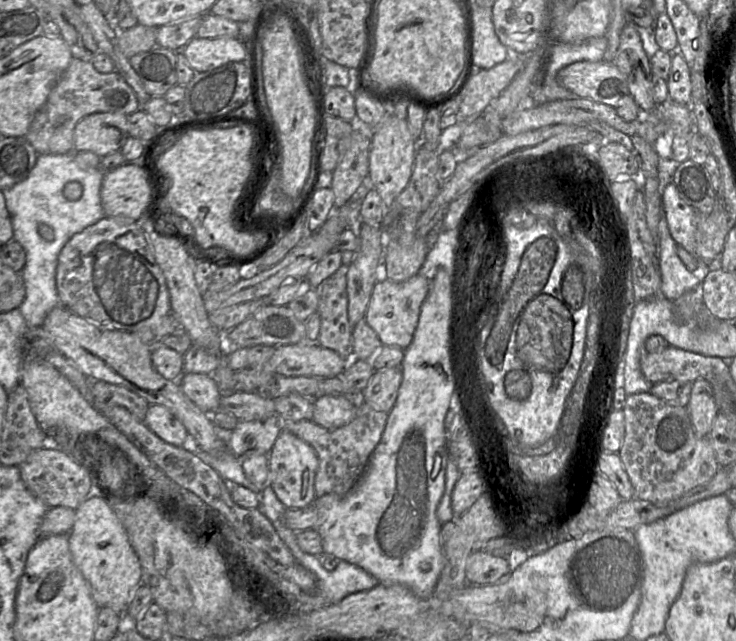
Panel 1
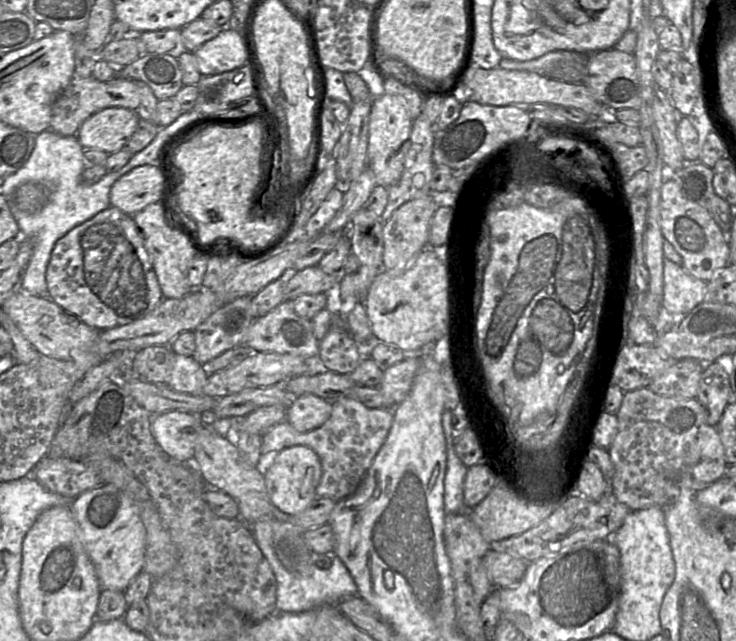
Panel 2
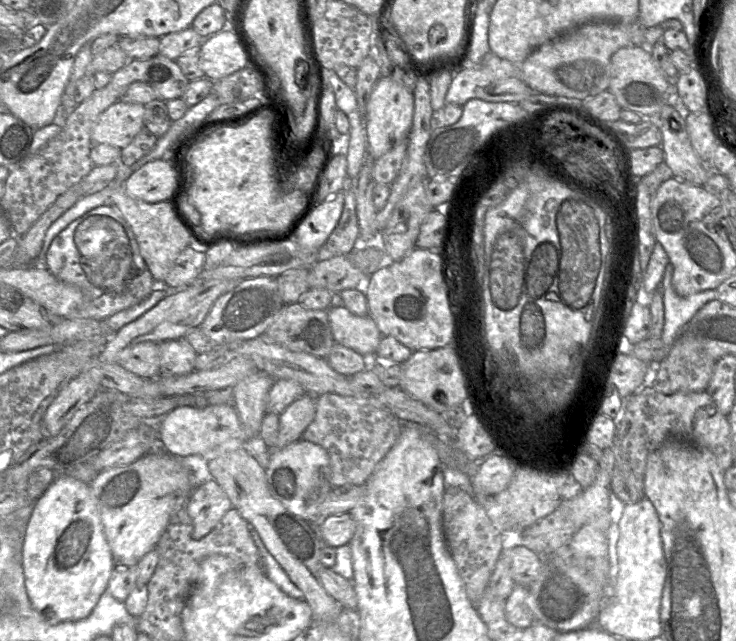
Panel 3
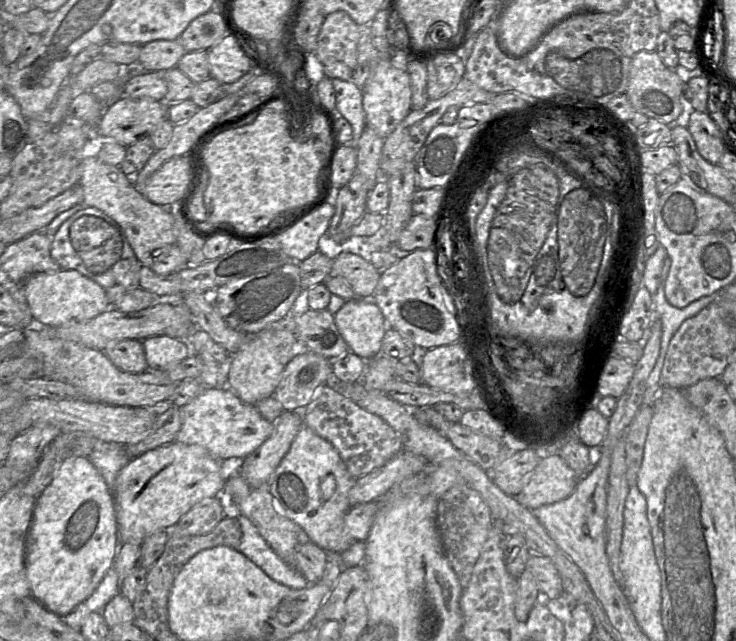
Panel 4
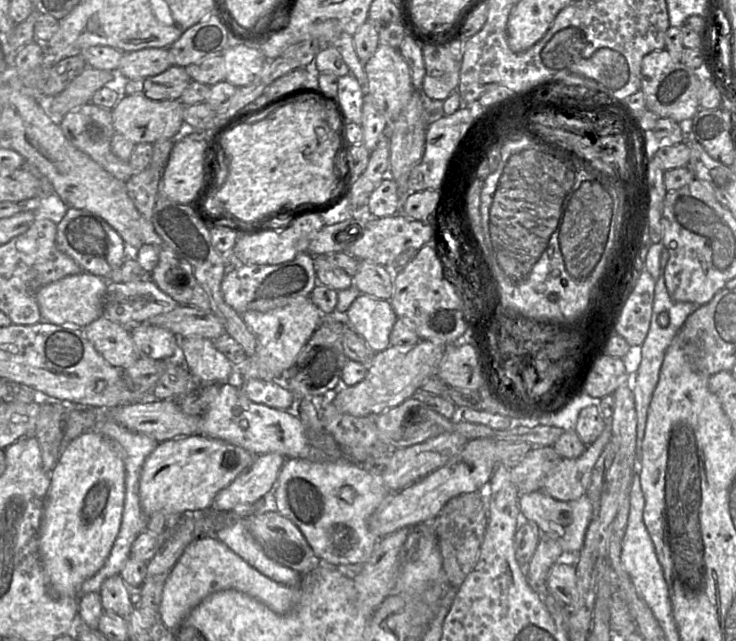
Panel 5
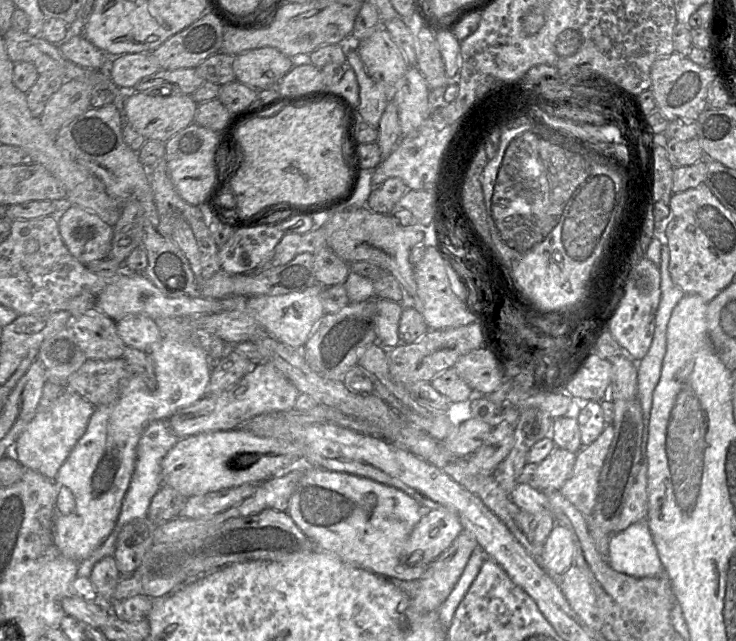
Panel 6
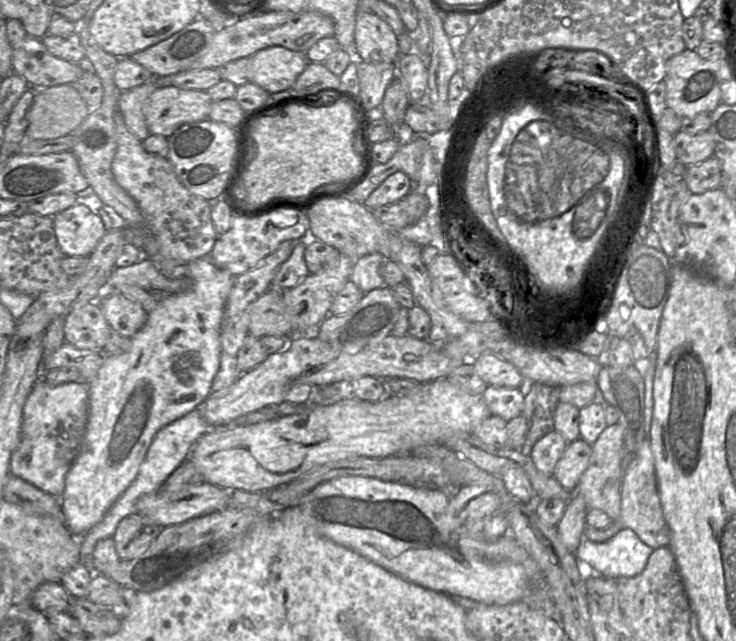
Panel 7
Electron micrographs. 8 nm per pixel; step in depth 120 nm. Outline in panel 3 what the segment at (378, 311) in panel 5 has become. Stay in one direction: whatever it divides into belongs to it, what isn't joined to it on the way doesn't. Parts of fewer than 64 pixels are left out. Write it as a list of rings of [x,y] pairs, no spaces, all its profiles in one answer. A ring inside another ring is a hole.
[[[345,306],[329,307],[327,312],[335,343],[351,348],[364,358],[376,353],[382,334],[369,314],[358,316]]]

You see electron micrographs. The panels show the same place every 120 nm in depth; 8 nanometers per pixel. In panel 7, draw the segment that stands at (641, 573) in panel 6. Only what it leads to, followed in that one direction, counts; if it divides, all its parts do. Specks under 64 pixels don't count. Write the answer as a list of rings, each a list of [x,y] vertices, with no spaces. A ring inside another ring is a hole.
[[[629,528],[619,530],[604,542],[594,542],[583,538],[574,556],[579,562],[585,562],[596,574],[610,578],[628,578],[639,574],[645,567],[653,548],[643,543]]]

